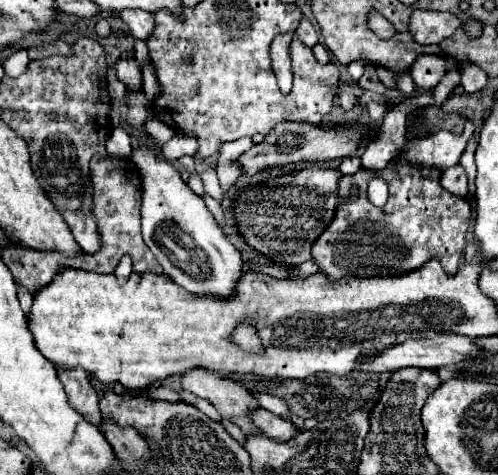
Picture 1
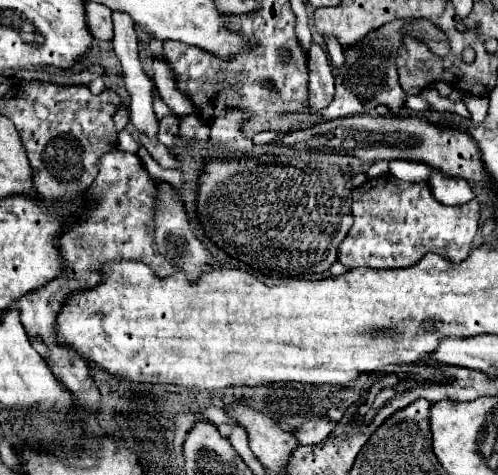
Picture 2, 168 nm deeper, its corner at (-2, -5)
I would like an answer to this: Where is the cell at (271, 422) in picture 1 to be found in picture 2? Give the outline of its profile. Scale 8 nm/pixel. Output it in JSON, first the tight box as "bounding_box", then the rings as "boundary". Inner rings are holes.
{"bounding_box":[292,418,334,446],"boundary":[[[314,418],[302,426],[298,426],[292,434],[298,440],[300,446],[310,446],[310,444],[318,444],[322,442],[332,430],[334,430],[334,422],[328,422],[326,418]]]}

